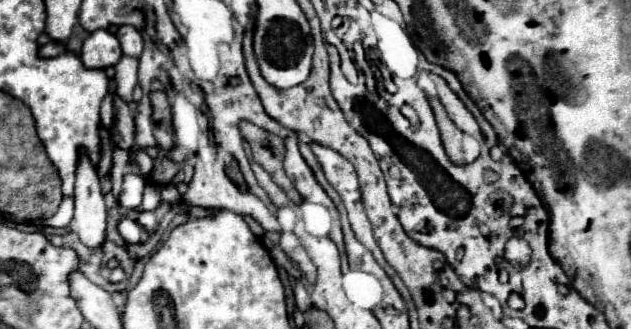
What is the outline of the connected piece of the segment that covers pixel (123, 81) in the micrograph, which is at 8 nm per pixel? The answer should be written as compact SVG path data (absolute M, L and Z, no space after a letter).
M123 56L115 66L117 94L125 102L131 102L131 94L137 84L137 70L139 70L139 58L133 58L133 56Z

